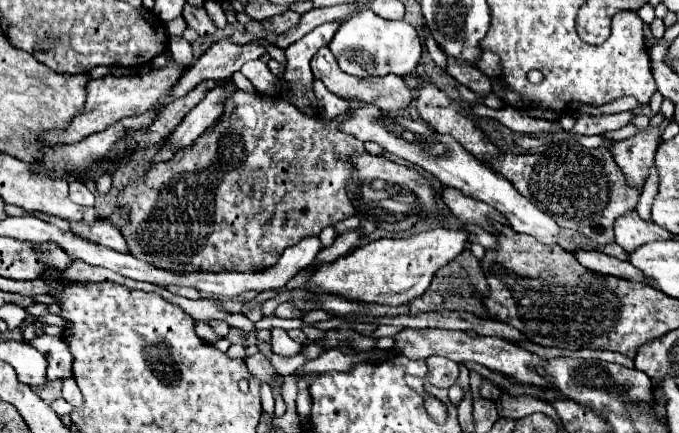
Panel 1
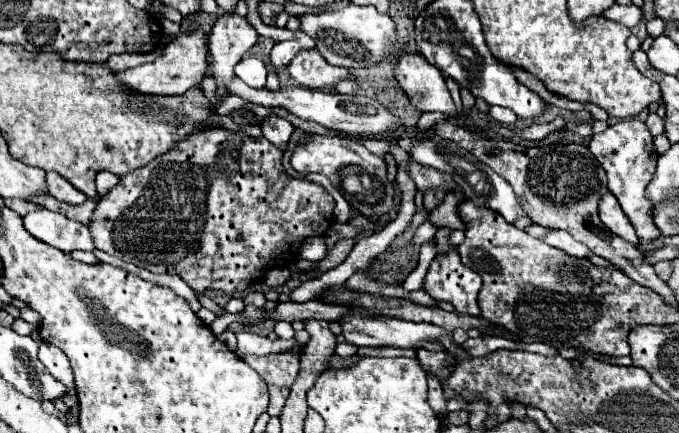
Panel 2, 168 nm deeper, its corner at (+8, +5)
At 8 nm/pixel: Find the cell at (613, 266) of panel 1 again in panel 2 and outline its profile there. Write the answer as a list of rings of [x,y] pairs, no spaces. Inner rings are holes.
[[[552,231],[552,233],[548,233],[542,241],[546,241],[548,245],[552,245],[552,247],[558,247],[558,249],[562,249],[562,251],[566,251],[568,255],[572,255],[572,257],[584,257],[584,259],[588,259],[590,255],[592,255],[592,251],[586,247],[586,245],[582,245],[580,241],[576,241],[570,233],[566,233],[566,231]]]

